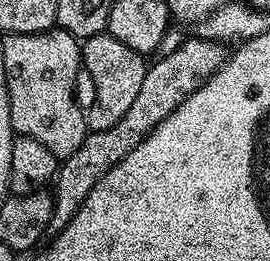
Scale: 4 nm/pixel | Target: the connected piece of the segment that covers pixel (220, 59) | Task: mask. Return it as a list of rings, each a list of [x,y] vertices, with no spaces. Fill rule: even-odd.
[[[194,34],[191,35],[191,40],[186,40],[179,48],[172,49],[167,56],[161,56],[157,57],[159,60],[155,64],[153,61],[147,67],[144,83],[136,93],[128,114],[124,114],[124,118],[120,118],[120,122],[116,122],[116,126],[108,130],[87,134],[80,150],[61,161],[52,184],[54,209],[49,226],[51,233],[61,232],[64,226],[68,226],[68,222],[72,222],[76,210],[80,210],[84,198],[88,198],[92,186],[96,186],[98,179],[110,167],[119,164],[159,122],[168,118],[168,114],[175,112],[201,84],[208,82],[215,72],[220,71],[228,59],[228,48],[225,43],[208,41]]]

